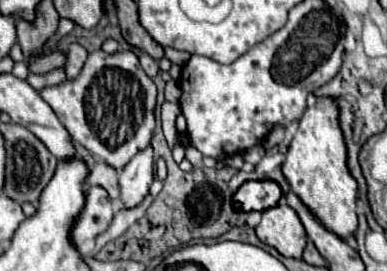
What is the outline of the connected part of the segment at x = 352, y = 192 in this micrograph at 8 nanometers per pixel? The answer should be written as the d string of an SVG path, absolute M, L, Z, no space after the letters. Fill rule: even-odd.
M317 98L317 104L305 110L297 134L289 144L283 174L291 184L291 190L313 212L321 226L337 234L341 240L347 240L357 232L357 182L347 170L347 150L337 118L339 108L331 98Z

